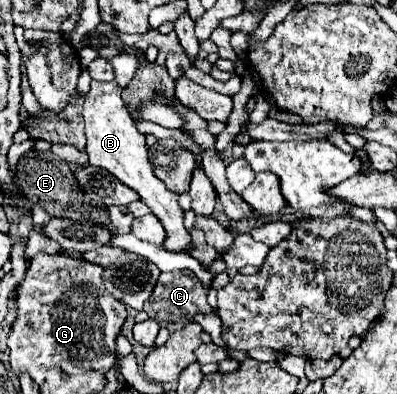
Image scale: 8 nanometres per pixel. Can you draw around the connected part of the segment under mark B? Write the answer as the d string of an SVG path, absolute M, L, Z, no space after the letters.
M91 82L91 92L83 100L83 118L85 118L85 134L87 134L87 156L89 164L99 166L113 174L121 184L135 190L155 214L163 228L165 228L165 242L163 248L169 252L189 252L193 248L193 240L183 226L183 210L177 204L177 198L163 182L153 174L153 168L147 158L145 148L145 136L135 128L135 120L129 116L123 98L121 98L121 86L113 82Z

